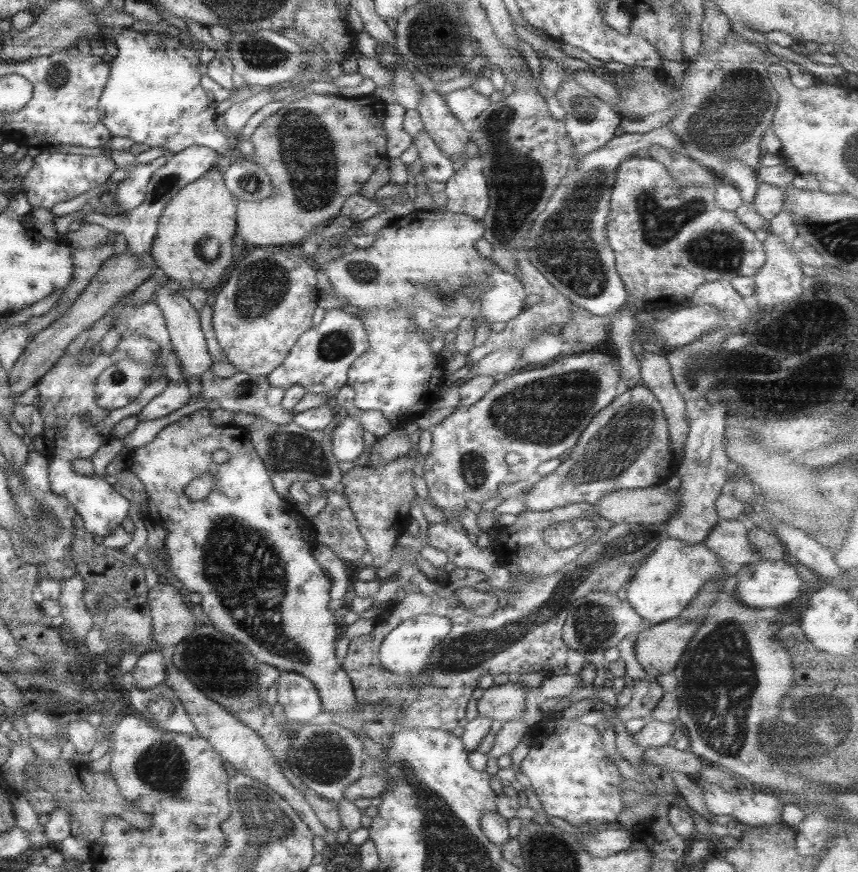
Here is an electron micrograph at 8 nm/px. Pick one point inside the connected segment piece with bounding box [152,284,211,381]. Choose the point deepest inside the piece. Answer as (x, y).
(187, 342)

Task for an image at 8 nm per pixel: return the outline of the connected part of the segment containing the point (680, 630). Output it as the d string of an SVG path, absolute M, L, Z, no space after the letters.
M676 617L638 633L633 645L634 656L649 678L674 669L700 625L697 621Z

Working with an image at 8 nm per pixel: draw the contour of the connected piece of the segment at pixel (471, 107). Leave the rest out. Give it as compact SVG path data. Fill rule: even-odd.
M469 87L456 89L442 96L448 111L462 124L474 120L490 103L487 96L483 96Z

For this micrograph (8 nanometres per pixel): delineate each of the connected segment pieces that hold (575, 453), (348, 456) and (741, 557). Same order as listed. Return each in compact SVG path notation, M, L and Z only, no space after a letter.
M641 384L634 385L623 394L615 396L606 408L599 410L591 418L577 443L570 448L571 452L567 459L560 462L553 472L539 477L537 481L533 478L532 487L519 498L525 510L546 512L569 504L595 505L601 497L610 492L663 485L668 478L673 479L675 468L671 468L671 464L680 462L677 462L677 459L673 460L674 456L670 452L669 438L667 438L667 424L659 407L653 394Z
M348 415L339 422L330 435L330 447L337 462L355 461L363 452L363 428Z
M718 519L705 540L701 542L717 557L721 565L731 570L731 574L741 565L759 560L758 554L748 543L747 527L742 520Z

